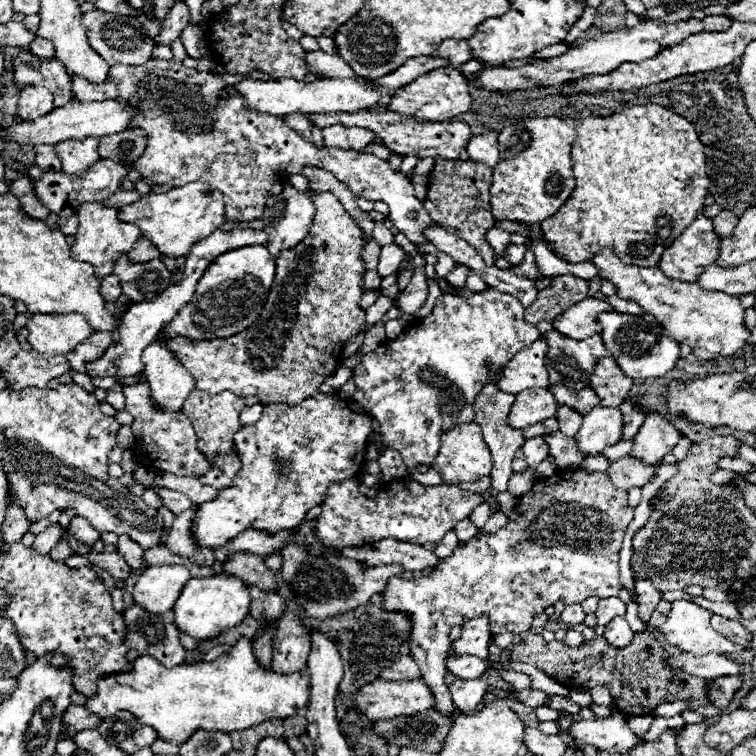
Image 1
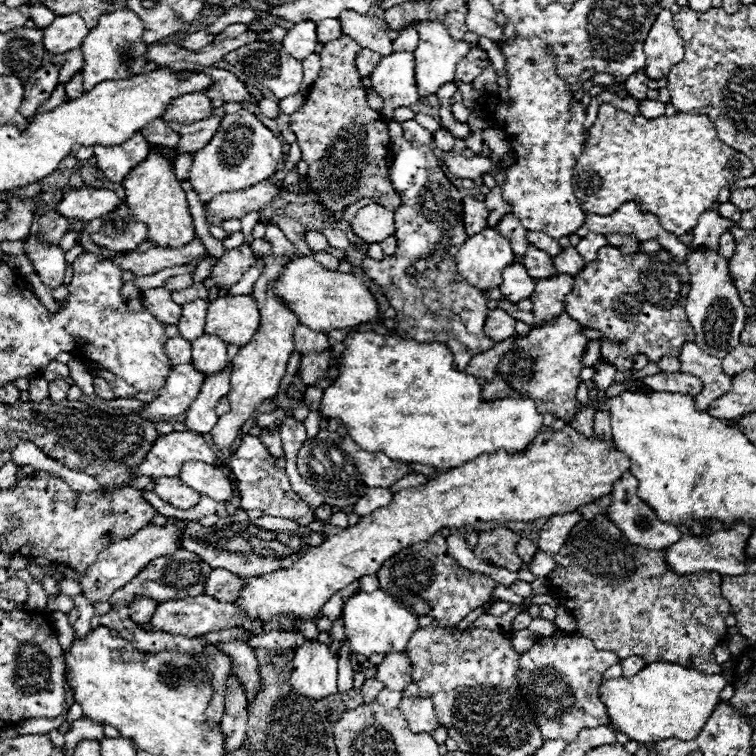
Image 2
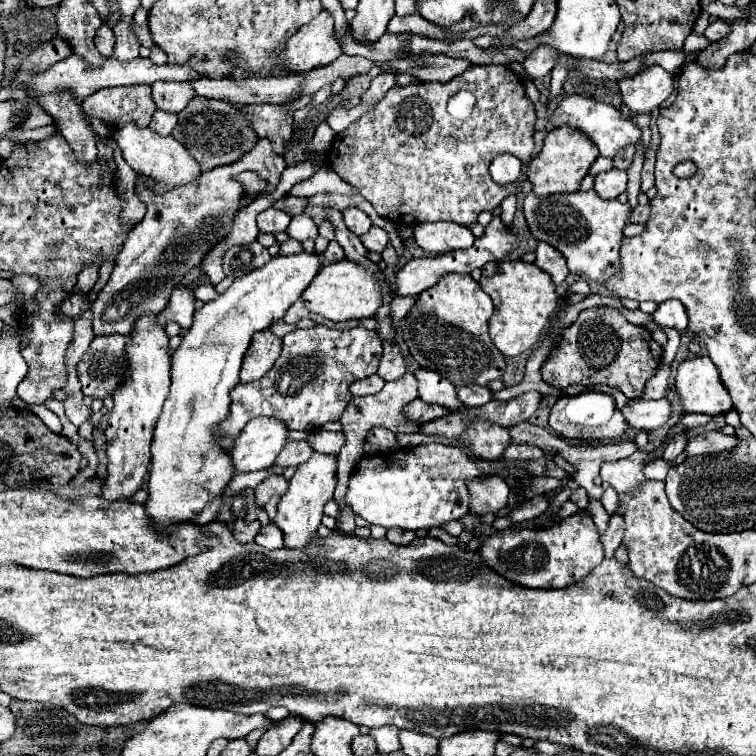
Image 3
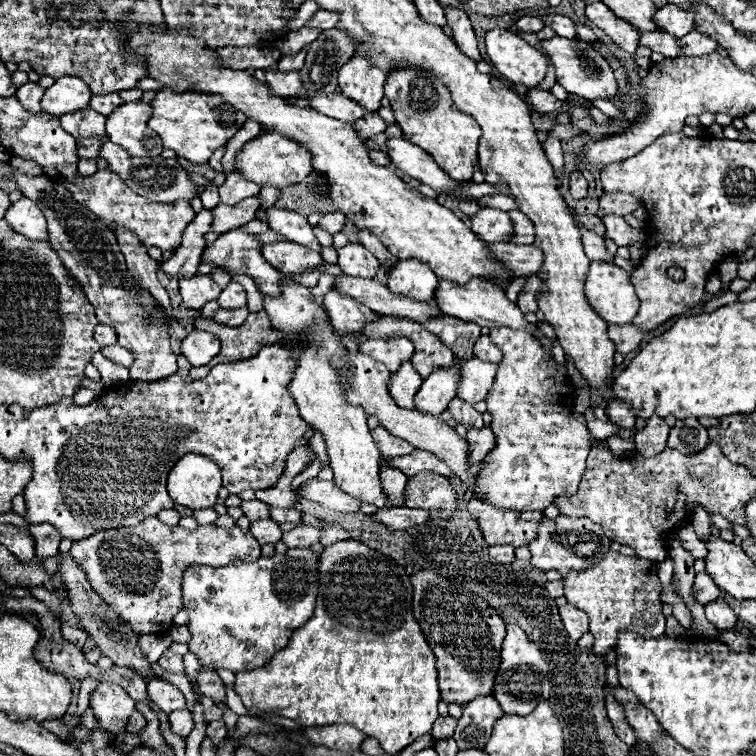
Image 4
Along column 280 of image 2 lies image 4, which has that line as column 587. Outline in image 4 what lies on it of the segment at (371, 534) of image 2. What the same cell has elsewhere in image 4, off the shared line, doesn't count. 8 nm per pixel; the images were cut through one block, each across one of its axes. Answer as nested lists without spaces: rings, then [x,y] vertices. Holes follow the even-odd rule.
[[[608,552],[596,566],[588,570],[572,570],[564,576],[564,596],[568,604],[584,610],[590,616],[590,632],[594,634],[594,654],[604,656],[610,648],[616,646],[618,630],[632,630],[646,638],[664,636],[666,616],[662,614],[660,602],[660,580],[656,576],[658,564],[652,560],[644,560],[638,556],[622,556],[620,552]]]

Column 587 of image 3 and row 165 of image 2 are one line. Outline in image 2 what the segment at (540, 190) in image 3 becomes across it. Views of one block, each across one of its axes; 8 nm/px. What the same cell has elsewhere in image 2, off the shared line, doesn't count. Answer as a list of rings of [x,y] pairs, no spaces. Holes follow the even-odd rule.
[[[150,146],[146,160],[142,160],[134,170],[128,172],[128,176],[122,180],[122,186],[126,190],[126,206],[134,212],[134,218],[138,222],[144,222],[148,226],[148,240],[158,244],[188,244],[196,238],[194,234],[194,222],[192,214],[186,202],[186,192],[182,188],[182,182],[176,178],[174,164],[166,154],[162,154],[158,148]]]

